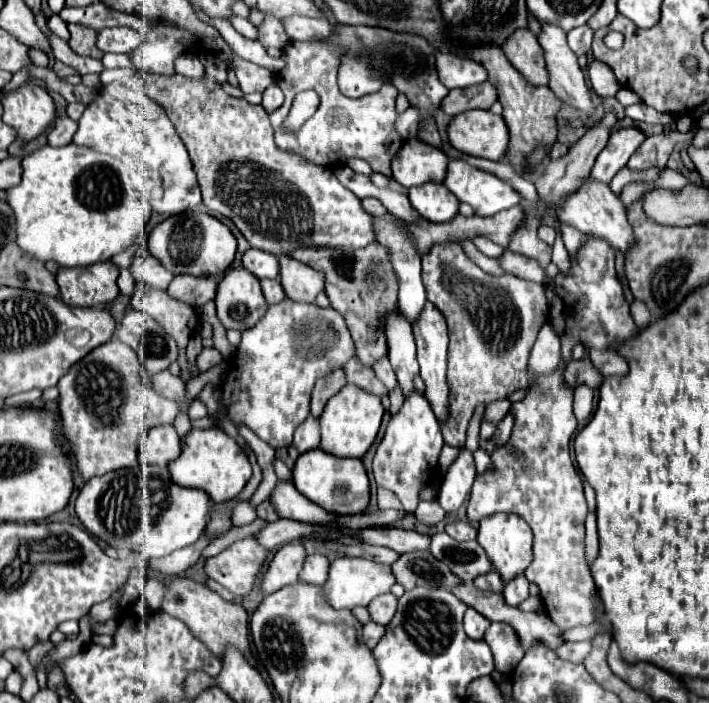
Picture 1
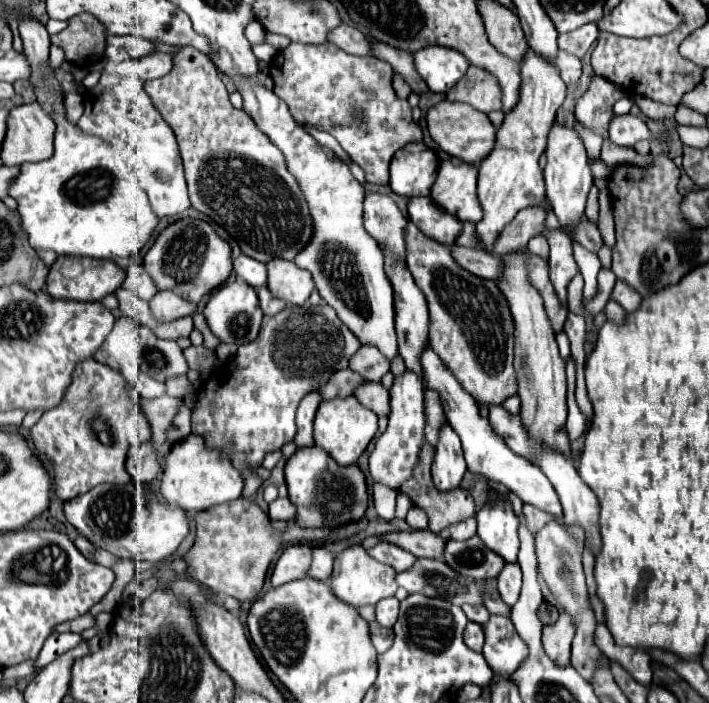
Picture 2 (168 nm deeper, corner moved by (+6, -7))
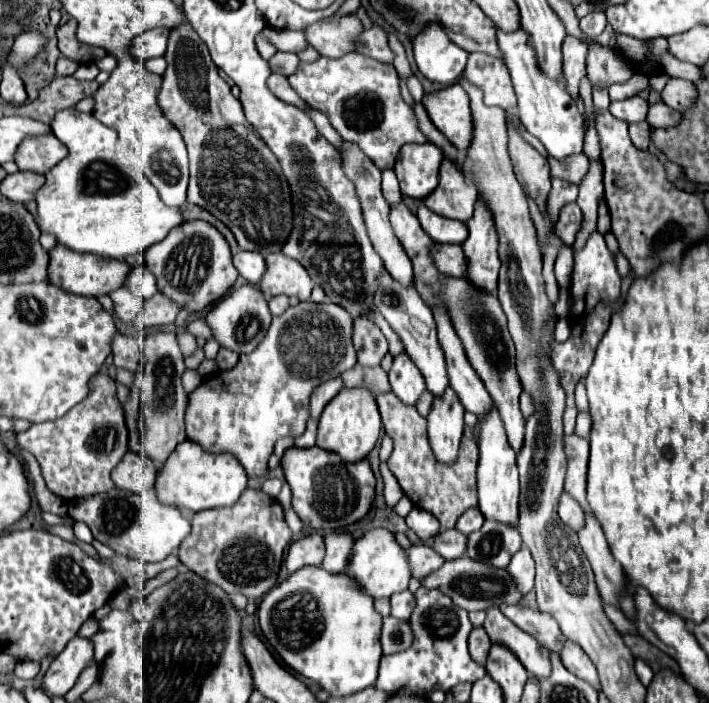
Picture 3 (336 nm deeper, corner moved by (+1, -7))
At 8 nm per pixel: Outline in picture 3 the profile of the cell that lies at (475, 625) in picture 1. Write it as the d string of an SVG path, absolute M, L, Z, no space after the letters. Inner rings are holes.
M473 628L469 634L469 652L471 652L473 660L477 660L479 664L485 664L485 660L489 656L489 648L491 648L491 640L489 640L487 632L483 628Z

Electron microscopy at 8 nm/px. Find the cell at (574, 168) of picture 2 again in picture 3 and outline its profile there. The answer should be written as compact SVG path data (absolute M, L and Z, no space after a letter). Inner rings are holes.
M521 28L511 34L497 30L497 44L505 56L505 64L509 68L509 74L511 74L511 80L515 86L515 94L519 100L521 122L533 136L537 136L543 142L549 156L553 156L557 160L565 160L569 156L581 154L583 152L583 116L577 110L577 106L573 104L573 100L567 96L563 86L549 80L537 68L537 60L533 56L535 52L527 46L527 40L529 40L529 36Z

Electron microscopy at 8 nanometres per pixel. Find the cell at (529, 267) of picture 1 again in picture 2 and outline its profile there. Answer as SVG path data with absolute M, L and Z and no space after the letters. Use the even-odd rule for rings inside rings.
M454 244L450 250L452 250L454 262L460 264L460 268L468 270L470 274L480 276L480 278L498 278L500 276L500 270L502 270L500 256L494 256L494 254L478 250L478 248L458 246L458 244Z

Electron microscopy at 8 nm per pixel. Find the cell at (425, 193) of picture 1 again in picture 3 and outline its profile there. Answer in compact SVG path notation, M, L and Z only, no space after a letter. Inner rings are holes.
M419 204L417 218L423 226L423 230L439 244L463 244L467 238L467 226L463 222L439 216L431 212L425 204Z

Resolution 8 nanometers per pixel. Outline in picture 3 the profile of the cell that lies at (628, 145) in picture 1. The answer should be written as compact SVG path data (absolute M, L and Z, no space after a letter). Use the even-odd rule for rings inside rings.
M639 96L629 98L629 100L623 100L623 102L611 102L609 112L611 112L613 116L617 116L619 120L625 120L627 124L643 122L648 112L648 102L645 102L645 100L639 98Z

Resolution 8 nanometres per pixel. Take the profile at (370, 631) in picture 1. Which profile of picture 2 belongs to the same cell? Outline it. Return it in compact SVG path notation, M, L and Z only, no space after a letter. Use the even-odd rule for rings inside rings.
M370 622L370 636L372 636L372 644L374 644L378 654L386 652L394 642L394 630L392 628L384 628L378 622Z

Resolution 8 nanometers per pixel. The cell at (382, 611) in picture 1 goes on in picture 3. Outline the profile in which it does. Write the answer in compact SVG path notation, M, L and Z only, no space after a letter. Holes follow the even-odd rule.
M409 590L391 596L391 616L393 618L409 620L413 608L415 608L415 598L413 598L413 594Z

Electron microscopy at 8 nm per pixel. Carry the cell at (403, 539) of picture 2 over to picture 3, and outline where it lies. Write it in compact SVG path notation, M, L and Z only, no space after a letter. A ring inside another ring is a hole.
M443 530L433 538L431 548L445 560L455 560L455 558L463 556L465 544L467 544L467 540L459 530Z

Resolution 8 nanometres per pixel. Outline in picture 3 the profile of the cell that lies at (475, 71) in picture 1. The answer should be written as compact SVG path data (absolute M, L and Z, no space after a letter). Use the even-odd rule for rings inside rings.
M435 24L413 38L413 52L419 72L441 86L451 86L457 82L469 56L463 48L447 38L443 28Z

